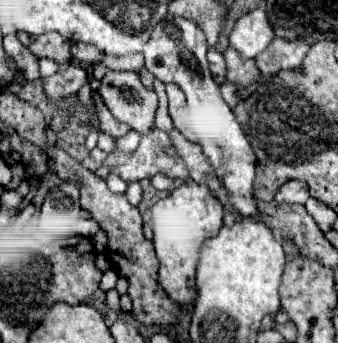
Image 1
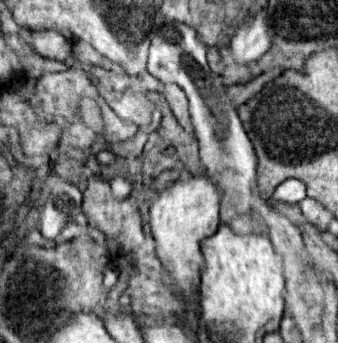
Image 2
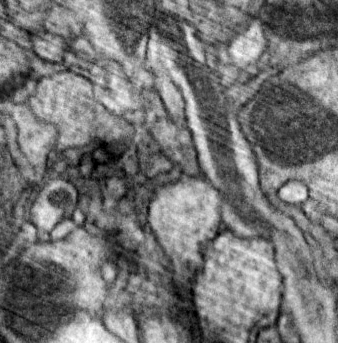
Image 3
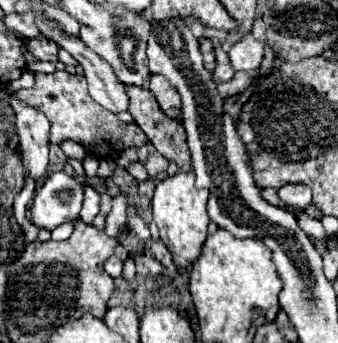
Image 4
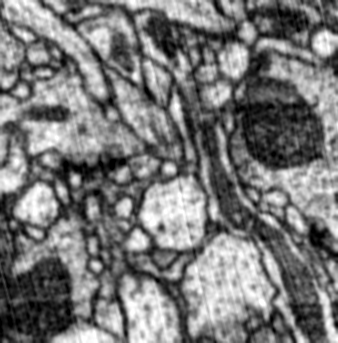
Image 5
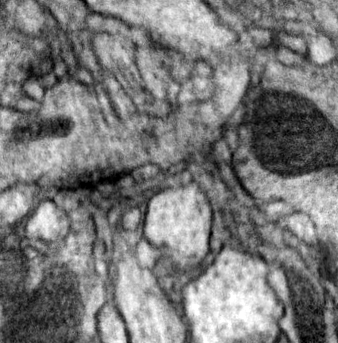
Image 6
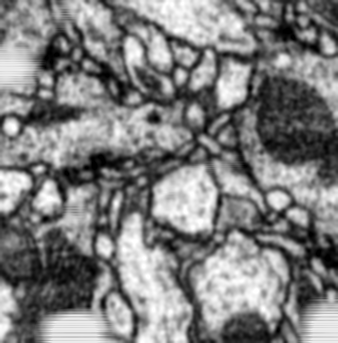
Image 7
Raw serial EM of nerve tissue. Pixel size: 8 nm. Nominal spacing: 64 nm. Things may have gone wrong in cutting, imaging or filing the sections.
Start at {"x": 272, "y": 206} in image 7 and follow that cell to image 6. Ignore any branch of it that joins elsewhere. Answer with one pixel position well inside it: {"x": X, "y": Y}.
{"x": 281, "y": 210}

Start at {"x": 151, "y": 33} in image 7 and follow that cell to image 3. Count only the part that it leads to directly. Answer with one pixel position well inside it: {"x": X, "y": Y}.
{"x": 171, "y": 96}

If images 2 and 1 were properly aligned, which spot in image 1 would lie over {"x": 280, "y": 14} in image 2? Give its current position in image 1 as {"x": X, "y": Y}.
{"x": 277, "y": 13}

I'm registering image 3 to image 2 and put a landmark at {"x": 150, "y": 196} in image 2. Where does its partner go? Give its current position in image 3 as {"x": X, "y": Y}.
{"x": 148, "y": 196}

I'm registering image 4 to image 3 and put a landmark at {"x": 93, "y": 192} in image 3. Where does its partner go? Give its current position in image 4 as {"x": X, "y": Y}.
{"x": 101, "y": 189}

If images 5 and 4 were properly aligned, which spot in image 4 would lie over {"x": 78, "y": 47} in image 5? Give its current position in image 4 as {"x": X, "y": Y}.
{"x": 86, "y": 52}

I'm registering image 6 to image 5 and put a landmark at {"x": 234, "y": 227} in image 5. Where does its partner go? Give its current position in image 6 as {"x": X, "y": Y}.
{"x": 239, "y": 242}

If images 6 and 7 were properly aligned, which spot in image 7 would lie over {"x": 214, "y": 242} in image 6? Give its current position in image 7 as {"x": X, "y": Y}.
{"x": 220, "y": 224}

